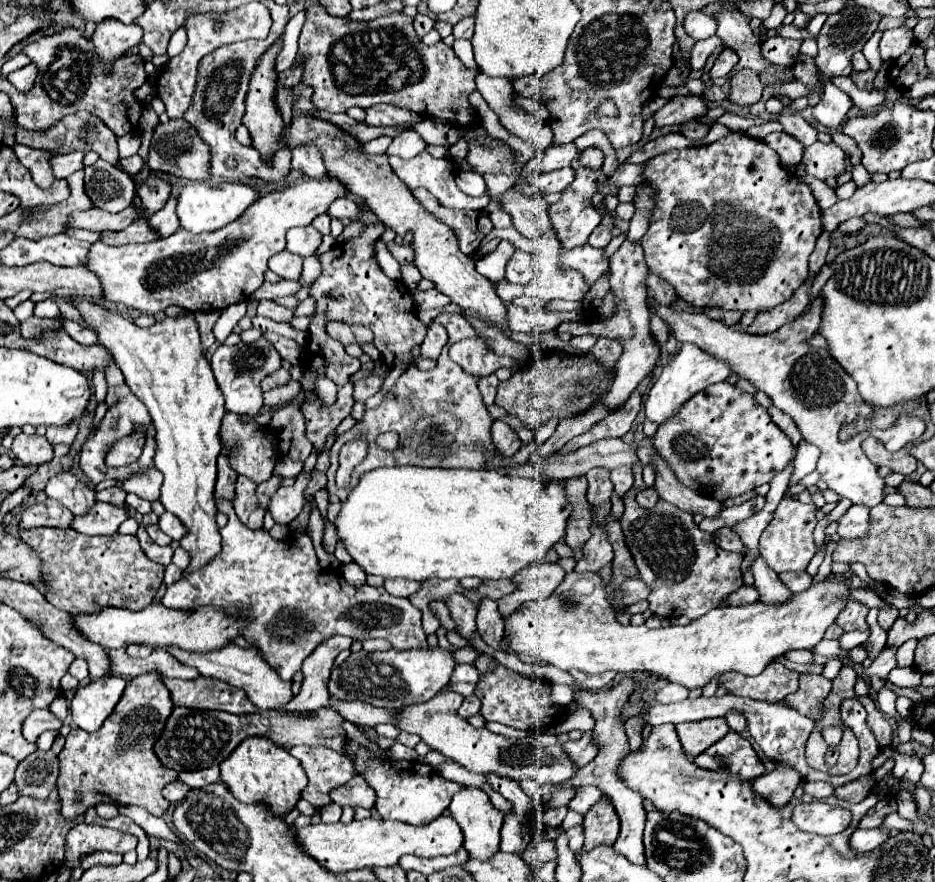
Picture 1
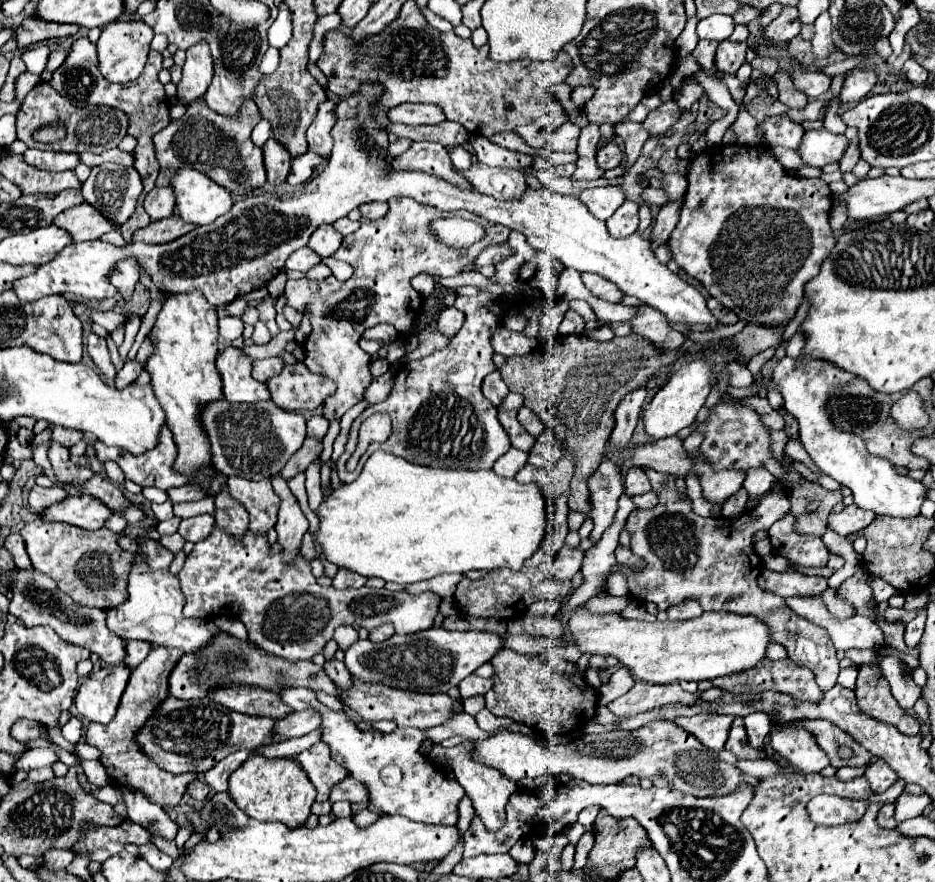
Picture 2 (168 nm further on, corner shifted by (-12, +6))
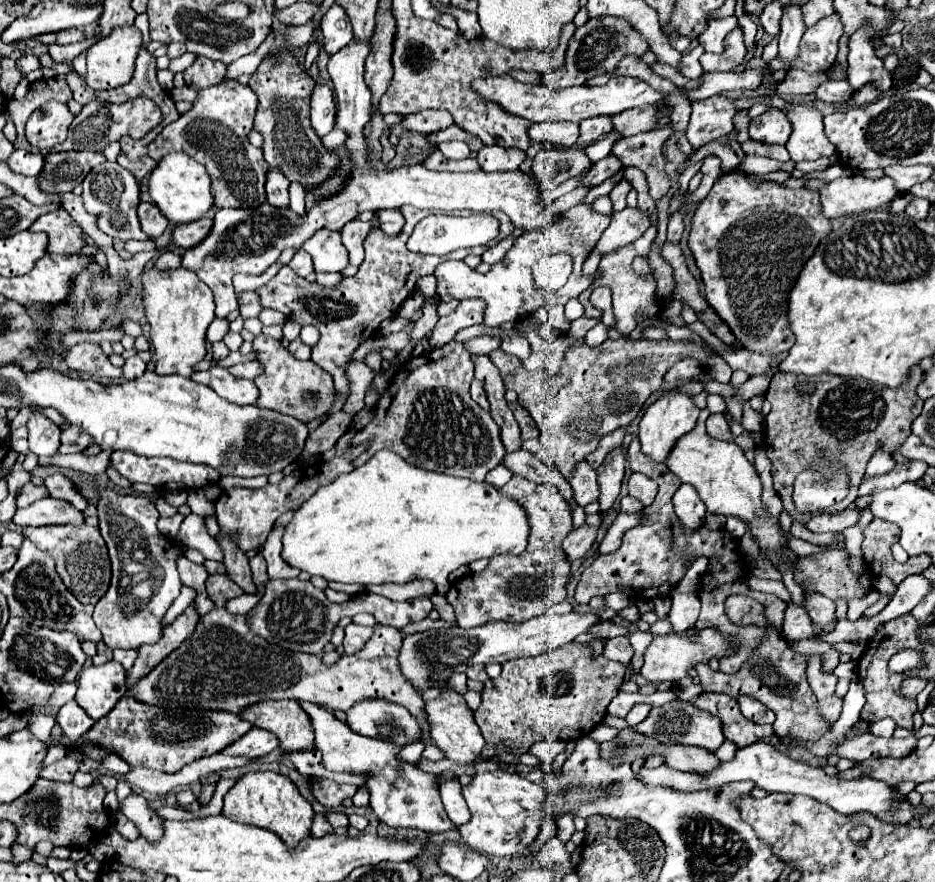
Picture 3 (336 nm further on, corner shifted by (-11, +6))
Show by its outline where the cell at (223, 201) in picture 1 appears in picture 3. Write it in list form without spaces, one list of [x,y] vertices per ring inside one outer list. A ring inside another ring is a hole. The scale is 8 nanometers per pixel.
[[[171,152],[163,160],[159,160],[155,170],[149,174],[147,188],[153,204],[161,210],[165,218],[169,218],[171,224],[187,224],[199,220],[205,212],[213,208],[211,180],[207,170],[199,162],[195,162],[195,158],[183,152]]]

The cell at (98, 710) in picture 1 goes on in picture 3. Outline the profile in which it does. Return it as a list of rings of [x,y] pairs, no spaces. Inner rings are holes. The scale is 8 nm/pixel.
[[[111,660],[103,666],[85,666],[79,672],[75,702],[93,718],[99,720],[111,712],[115,702],[125,694],[125,670]]]

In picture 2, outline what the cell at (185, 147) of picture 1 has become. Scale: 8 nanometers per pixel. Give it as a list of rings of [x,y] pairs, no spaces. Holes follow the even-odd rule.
[[[202,98],[188,104],[182,118],[172,120],[164,130],[154,136],[156,158],[162,168],[180,170],[184,166],[204,172],[216,184],[228,188],[232,194],[248,194],[266,182],[262,164],[262,148],[254,146],[250,134],[260,122],[260,112],[252,102],[244,102],[240,118],[228,118],[212,112]]]

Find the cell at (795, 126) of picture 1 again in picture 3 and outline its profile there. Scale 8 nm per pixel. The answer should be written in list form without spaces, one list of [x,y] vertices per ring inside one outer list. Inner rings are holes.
[[[787,4],[781,16],[781,32],[779,32],[779,58],[783,62],[791,62],[799,54],[799,42],[805,32],[805,24],[801,18],[799,4]]]

